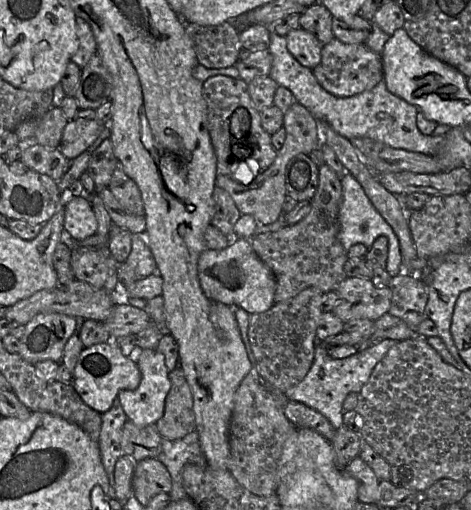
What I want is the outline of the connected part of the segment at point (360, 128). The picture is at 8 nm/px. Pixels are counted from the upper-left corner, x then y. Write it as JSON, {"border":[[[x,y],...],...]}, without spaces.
{"border":[[[270,27],[268,51],[272,55],[272,67],[269,76],[291,91],[296,102],[303,105],[319,121],[330,125],[335,132],[347,139],[370,138],[396,149],[434,155],[444,146],[445,134],[452,128],[438,124],[432,135],[422,134],[416,124],[419,109],[390,93],[384,78],[372,89],[350,97],[337,97],[327,92],[317,82],[313,71],[302,66],[288,51],[285,36],[278,35]]]}

